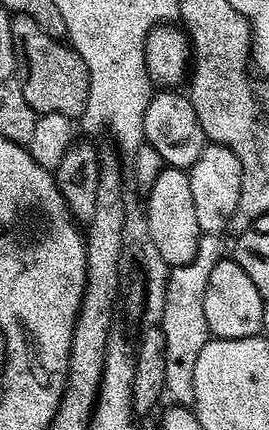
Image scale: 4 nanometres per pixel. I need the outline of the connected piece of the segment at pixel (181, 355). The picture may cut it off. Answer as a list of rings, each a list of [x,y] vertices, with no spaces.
[[[217,233],[203,234],[192,263],[173,266],[166,284],[165,305],[160,322],[165,335],[165,392],[175,400],[175,404],[182,407],[193,406],[193,372],[197,356],[211,340],[210,328],[204,316],[204,292],[213,268],[225,256],[223,241]]]

